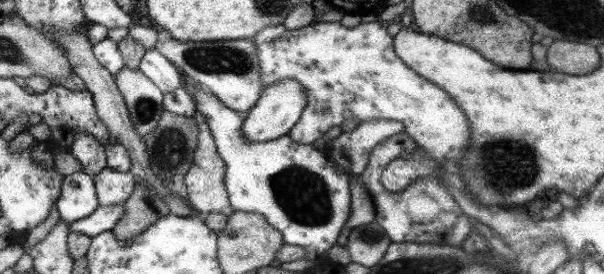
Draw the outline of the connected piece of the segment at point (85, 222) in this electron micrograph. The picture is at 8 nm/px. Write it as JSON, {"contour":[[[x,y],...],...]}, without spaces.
{"contour":[[[123,204],[115,206],[99,205],[89,216],[69,223],[69,231],[85,236],[97,236],[101,232],[112,230],[115,223],[123,216]]]}

